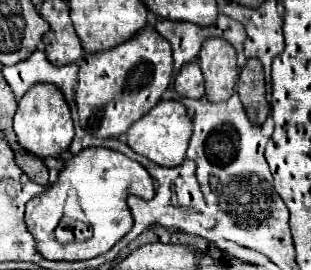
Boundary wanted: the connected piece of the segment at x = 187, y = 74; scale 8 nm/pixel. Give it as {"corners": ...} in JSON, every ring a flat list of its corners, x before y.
{"corners":[[196,62,184,64,174,80,174,88,180,96,202,98,204,96,204,80,202,80,200,66]]}

